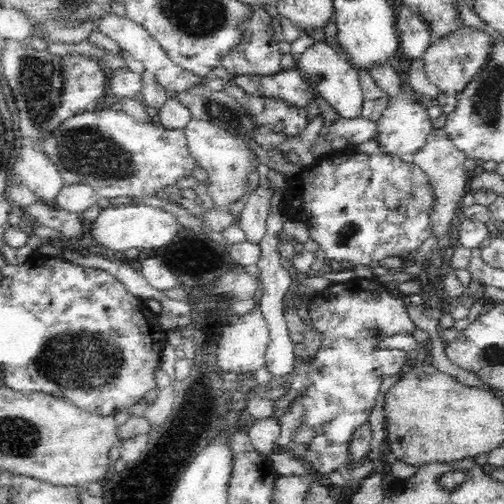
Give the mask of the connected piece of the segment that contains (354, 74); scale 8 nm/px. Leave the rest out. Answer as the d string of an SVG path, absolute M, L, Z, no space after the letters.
M316 41L300 54L299 63L302 70L308 74L314 88L318 90L318 94L324 97L324 100L336 110L340 117L353 119L360 116L363 95L360 89L362 86L358 81L360 80L358 70L340 50L322 41Z

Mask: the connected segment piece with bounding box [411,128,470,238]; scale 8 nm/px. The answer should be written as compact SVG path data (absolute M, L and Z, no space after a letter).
M433 128L426 145L422 146L422 149L412 156L411 164L416 164L422 170L422 173L426 174L428 183L432 187L434 210L430 212L429 218L432 233L436 235L436 238L441 238L447 233L446 230L448 230L453 218L457 218L458 208L456 206L461 203L462 198L468 193L470 174L464 168L466 158L466 155L450 143L442 128Z

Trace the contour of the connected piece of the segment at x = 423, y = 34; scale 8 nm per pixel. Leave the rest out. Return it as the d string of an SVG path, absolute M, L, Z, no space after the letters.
M407 6L398 7L396 28L399 47L404 58L408 60L422 59L432 40L428 25Z

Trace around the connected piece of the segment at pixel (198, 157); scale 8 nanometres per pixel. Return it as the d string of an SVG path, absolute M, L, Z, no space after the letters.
M193 118L184 132L191 156L206 170L208 180L204 185L214 209L230 214L232 206L250 193L250 174L258 170L258 160L253 148L250 148L252 146L248 146L244 138L233 136L227 130L204 120Z

